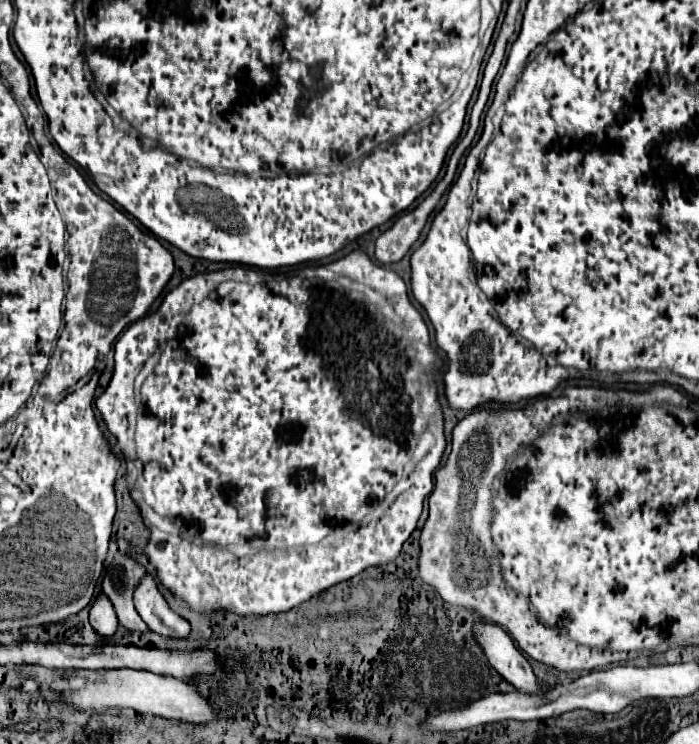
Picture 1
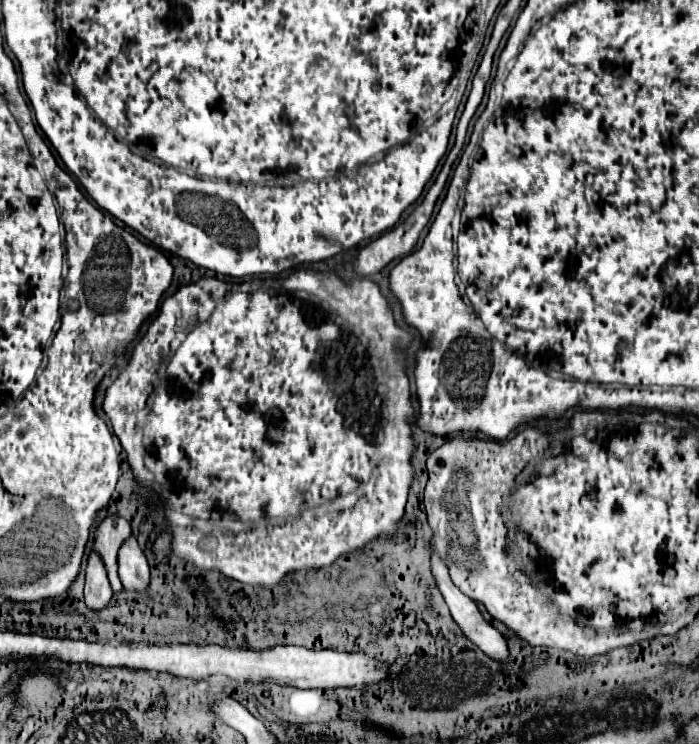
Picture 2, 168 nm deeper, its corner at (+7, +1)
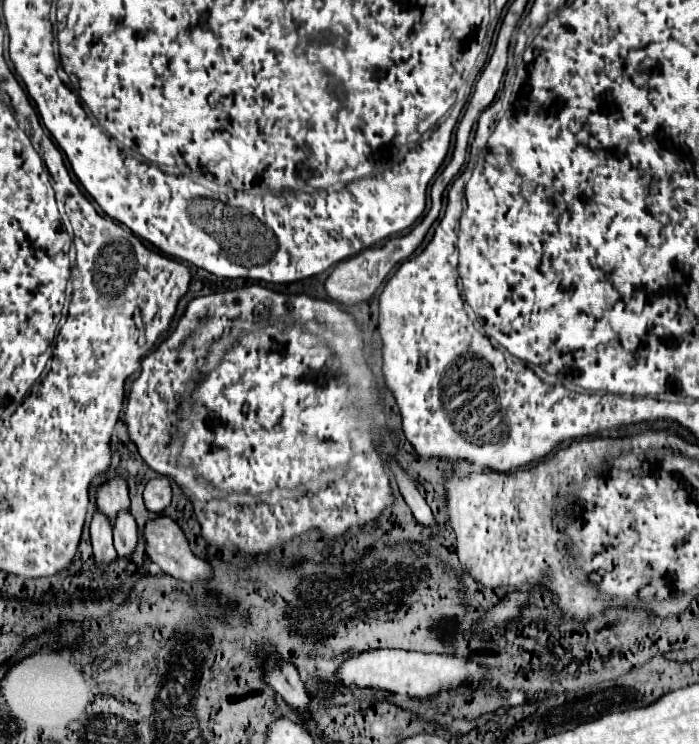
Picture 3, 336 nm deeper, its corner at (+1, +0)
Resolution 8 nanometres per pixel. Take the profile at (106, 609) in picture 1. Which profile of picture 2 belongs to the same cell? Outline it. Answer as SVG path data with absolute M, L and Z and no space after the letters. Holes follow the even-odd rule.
M92 552L88 558L84 596L86 596L86 606L94 612L104 610L112 600L112 588L110 588L104 564L100 562L100 556L96 552Z

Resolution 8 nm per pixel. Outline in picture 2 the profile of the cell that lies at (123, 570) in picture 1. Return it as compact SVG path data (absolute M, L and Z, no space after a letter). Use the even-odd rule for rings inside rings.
M118 516L106 518L96 530L94 548L106 566L108 580L114 594L122 594L122 582L118 576L118 550L128 538L130 538L130 524Z

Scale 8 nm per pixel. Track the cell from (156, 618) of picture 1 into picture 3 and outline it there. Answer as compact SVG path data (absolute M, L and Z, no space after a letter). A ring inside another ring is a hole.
M120 511L114 519L114 547L118 555L128 555L134 551L138 541L138 527L130 511Z

